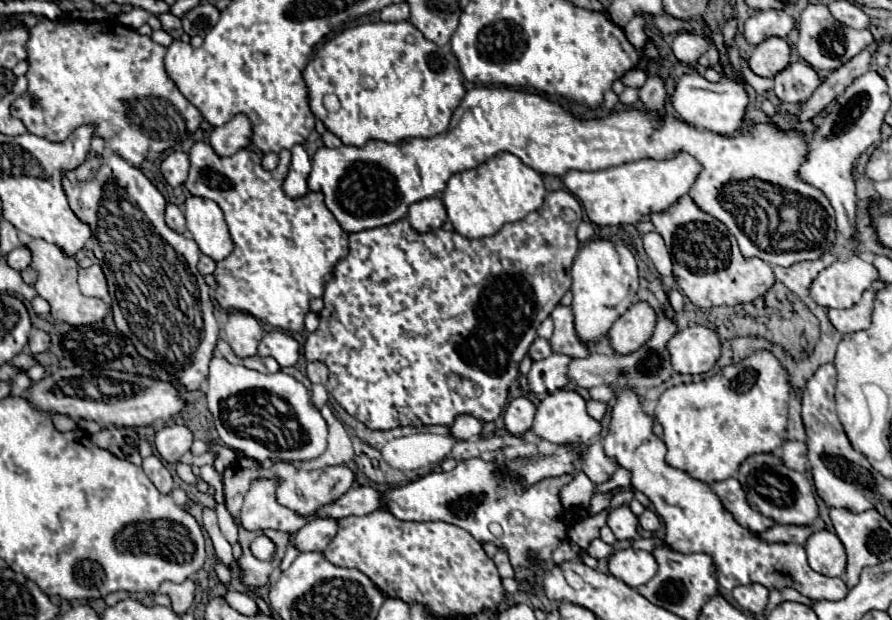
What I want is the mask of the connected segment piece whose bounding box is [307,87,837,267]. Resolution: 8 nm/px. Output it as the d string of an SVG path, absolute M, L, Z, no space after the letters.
M477 87L477 89L469 89L465 99L461 101L461 105L457 107L457 111L453 113L453 119L451 119L451 125L445 133L439 133L437 137L433 139L409 139L409 141L401 141L401 143L385 143L385 141L369 141L365 147L353 147L353 145L343 145L339 149L329 149L329 147L321 147L315 155L313 155L313 161L311 161L311 173L309 173L309 179L307 179L307 187L309 191L321 191L325 195L325 205L327 209L335 215L335 219L339 221L341 229L345 233L357 233L357 231L365 231L365 229L373 229L373 227L381 227L381 225L389 225L397 219L403 219L407 217L409 213L409 207L421 199L427 199L427 197L437 197L445 191L447 187L447 181L455 175L455 173L463 173L463 171L469 171L469 169L475 169L483 163L487 163L489 159L493 159L495 155L499 153L513 153L517 155L525 165L533 167L535 171L539 173L547 173L547 175L557 175L557 177L563 177L565 173L569 171L599 171L599 169L609 169L609 167L617 167L617 165L623 165L623 163L629 163L629 161L639 161L639 159L673 159L677 157L679 153L689 153L693 155L699 163L701 163L701 173L699 177L695 179L693 187L691 187L691 199L695 201L695 205L709 213L711 217L715 217L717 221L721 221L737 239L739 243L739 249L743 253L745 259L753 259L753 257L759 257L763 259L765 263L769 265L781 265L781 267L791 267L795 263L801 263L801 261L815 261L819 259L823 253L827 253L831 249L831 245L835 243L837 239L837 223L835 223L835 211L833 211L833 205L829 203L829 199L825 197L823 191L819 191L817 187L805 183L801 177L799 177L799 169L801 165L805 163L805 157L809 153L809 139L805 137L805 133L801 131L785 131L781 129L779 125L775 125L773 121L769 123L753 123L747 131L739 131L735 135L721 135L721 133L713 133L713 131L705 131L705 129L699 129L699 127L693 127L689 125L687 121L683 119L677 119L669 113L663 113L663 115L657 115L653 111L639 111L639 109L621 109L621 111L611 111L607 117L603 119L579 119L575 117L573 113L569 113L563 105L559 103L553 103L549 101L547 97L543 95L537 95L537 93L529 93L529 91L515 91L515 89L487 89L487 87Z

